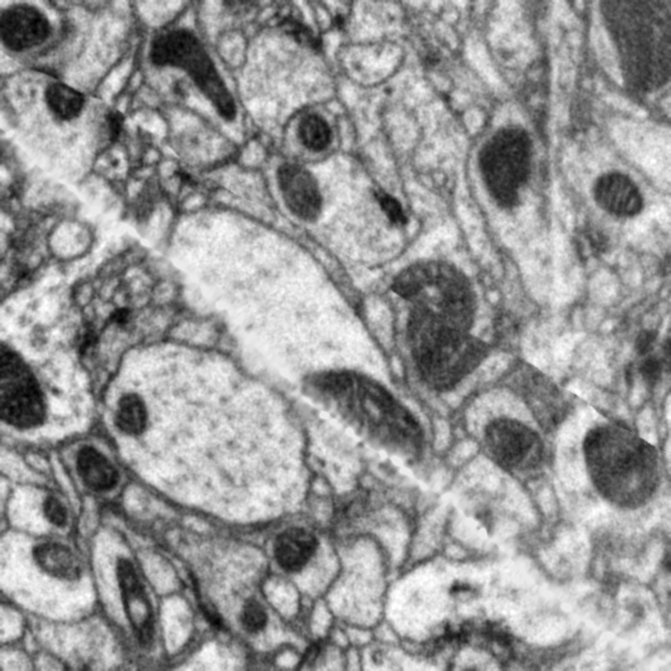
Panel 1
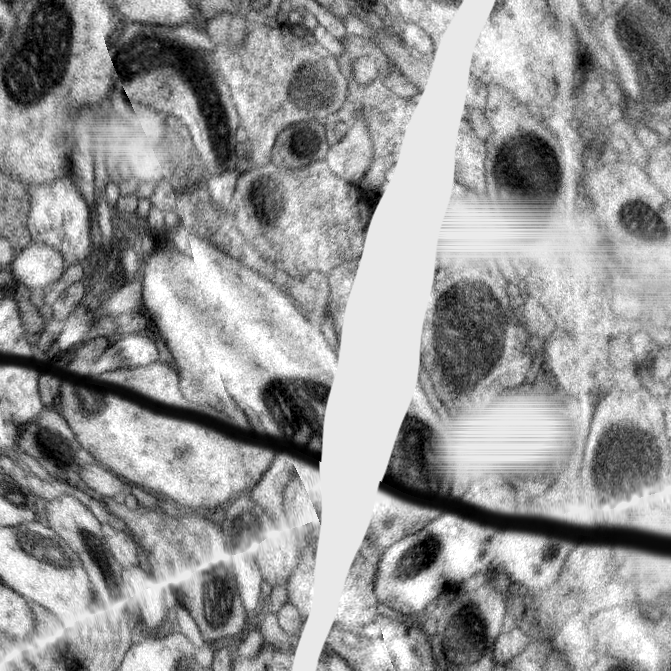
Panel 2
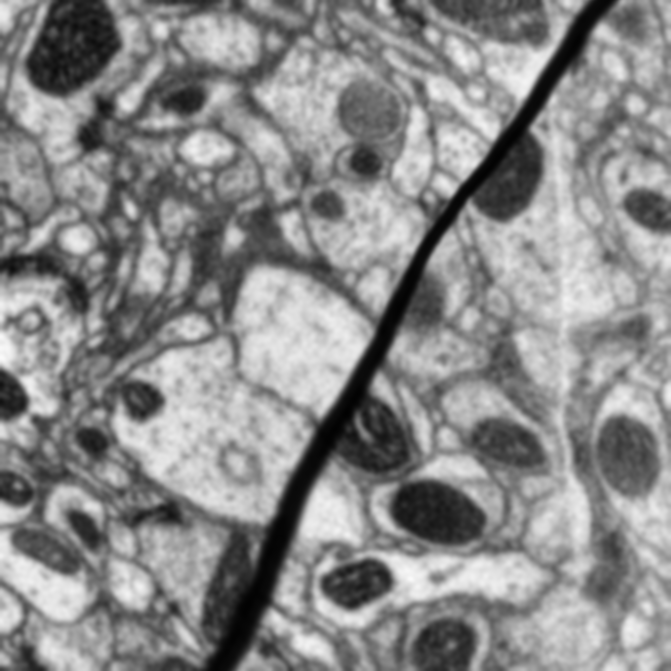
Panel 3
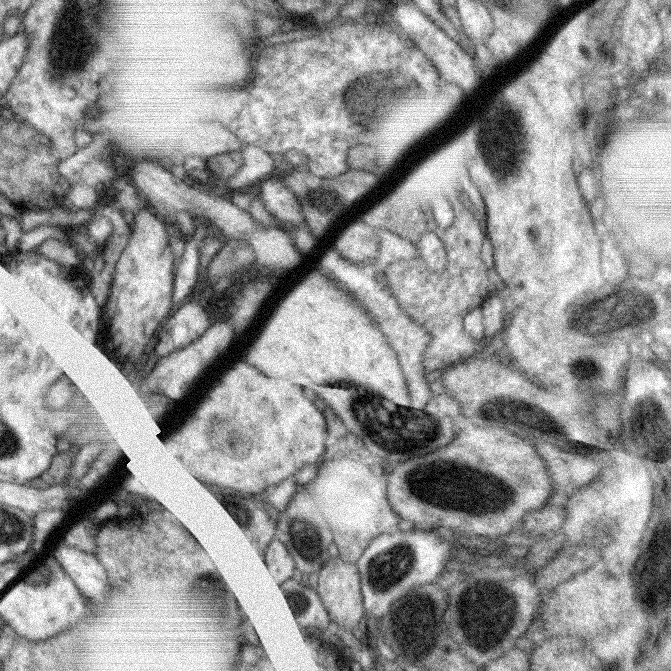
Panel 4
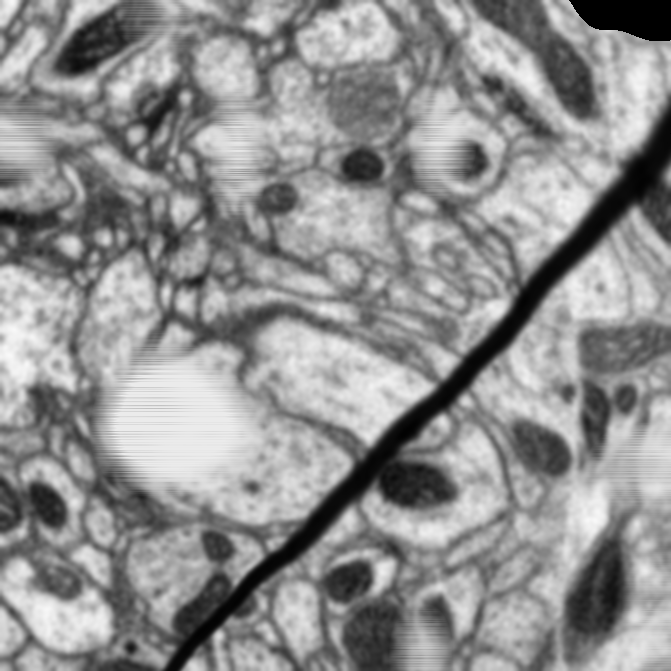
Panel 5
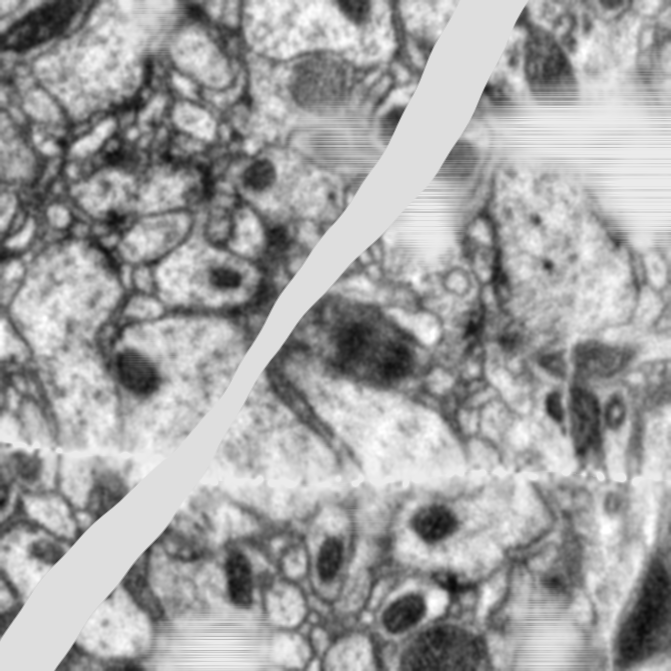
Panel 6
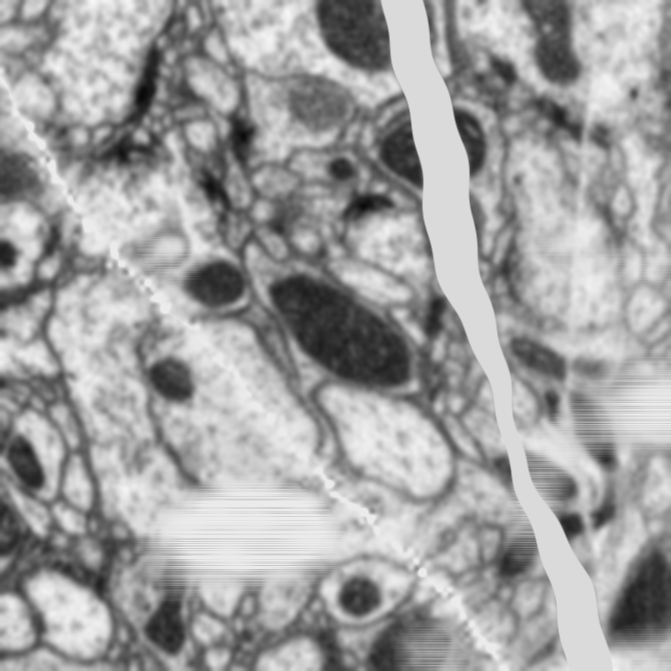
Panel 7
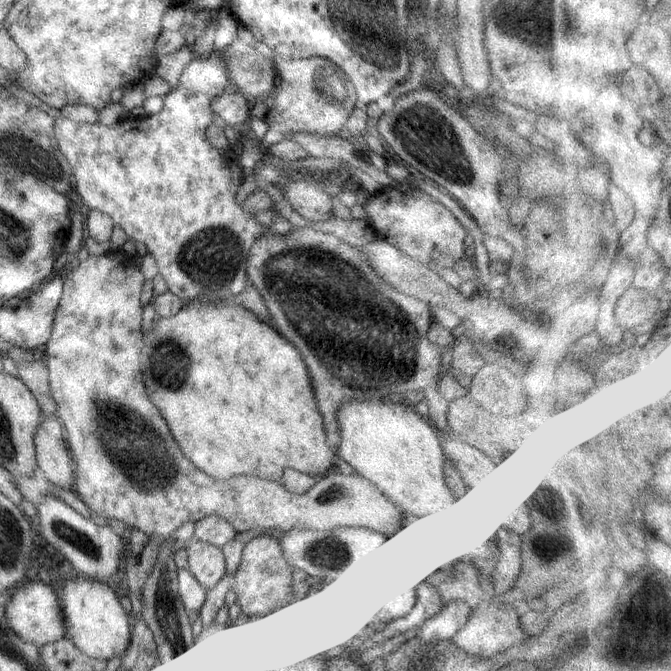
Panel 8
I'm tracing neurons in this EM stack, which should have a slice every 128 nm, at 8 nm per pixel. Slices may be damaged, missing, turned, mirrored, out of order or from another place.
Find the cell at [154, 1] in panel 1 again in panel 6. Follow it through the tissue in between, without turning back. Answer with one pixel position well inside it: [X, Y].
[191, 50]

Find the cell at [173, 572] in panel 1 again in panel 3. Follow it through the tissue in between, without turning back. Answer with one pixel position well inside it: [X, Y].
[123, 541]

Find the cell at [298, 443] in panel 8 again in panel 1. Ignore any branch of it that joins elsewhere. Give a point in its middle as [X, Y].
[187, 423]

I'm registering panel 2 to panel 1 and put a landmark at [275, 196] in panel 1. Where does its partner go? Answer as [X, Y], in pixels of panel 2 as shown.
[249, 214]

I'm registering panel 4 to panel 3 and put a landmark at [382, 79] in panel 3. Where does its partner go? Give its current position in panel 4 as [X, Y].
[398, 66]

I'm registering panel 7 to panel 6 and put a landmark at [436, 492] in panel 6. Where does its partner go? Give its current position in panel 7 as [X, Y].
[393, 479]

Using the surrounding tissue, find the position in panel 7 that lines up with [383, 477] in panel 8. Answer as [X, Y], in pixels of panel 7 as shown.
[393, 490]

